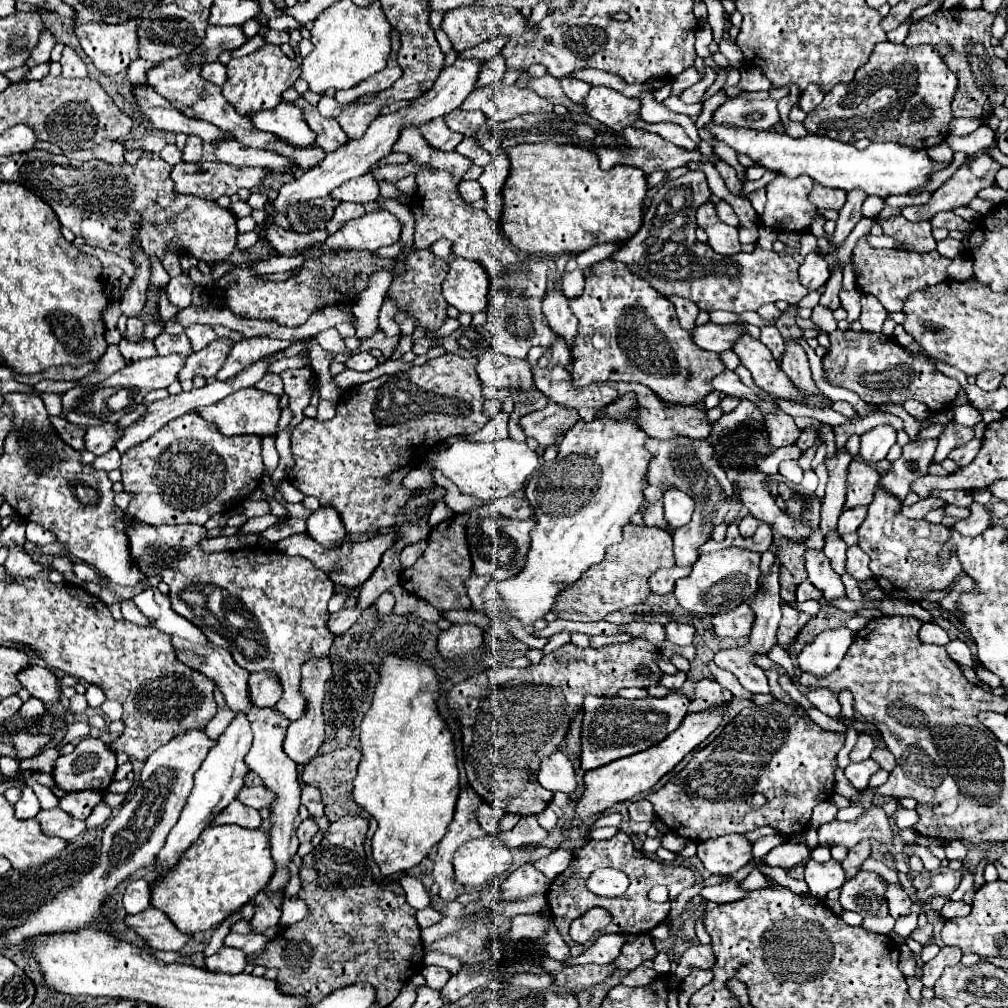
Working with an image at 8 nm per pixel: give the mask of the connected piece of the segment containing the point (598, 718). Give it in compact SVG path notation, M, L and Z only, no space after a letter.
M669 693L663 699L645 697L637 701L629 701L623 697L585 697L581 727L581 767L585 771L591 771L615 759L629 757L657 745L681 725L683 717L687 715L687 707L689 699L681 693Z

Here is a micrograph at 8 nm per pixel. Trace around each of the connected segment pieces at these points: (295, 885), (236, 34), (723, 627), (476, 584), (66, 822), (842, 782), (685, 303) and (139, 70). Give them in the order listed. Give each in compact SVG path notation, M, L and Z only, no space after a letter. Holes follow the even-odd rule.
M291 862L289 864L290 879L285 889L285 898L295 896L301 888L301 881L298 871L299 868L293 862Z
M209 25L203 45L199 45L193 55L193 63L217 61L217 55L221 51L243 47L243 43L247 43L243 27L213 27L213 25ZM203 53L205 53L205 57L203 57Z
M741 603L733 611L719 613L713 617L715 633L721 637L747 637L751 633L755 621L755 613L751 611L749 603Z
M473 575L467 581L467 591L469 591L469 597L471 597L477 611L485 611L485 603L483 603L481 593L483 593L483 587L487 587L487 581L489 581L487 577L477 577L477 575Z
M55 807L51 811L41 811L35 819L39 819L41 823L41 829L43 833L47 835L57 835L57 837L63 837L67 841L75 839L83 829L85 829L85 823L83 821L77 821L73 819L71 815L67 815L63 809Z
M837 767L837 771L835 771L835 793L843 795L843 797L847 797L847 799L851 799L851 801L855 801L855 799L861 797L861 793L855 791L855 789L851 787L851 783L847 783L845 773L843 773L843 769L839 769L839 767Z
M671 295L669 299L671 299L671 303L673 303L673 305L675 305L675 309L677 309L677 315L679 315L679 325L683 325L687 333L693 333L693 329L697 327L697 325L695 325L695 319L697 319L699 307L697 307L691 299L685 299L685 297Z
M135 59L129 67L129 79L131 79L131 85L143 85L145 83L145 71L151 69L153 65L145 59Z

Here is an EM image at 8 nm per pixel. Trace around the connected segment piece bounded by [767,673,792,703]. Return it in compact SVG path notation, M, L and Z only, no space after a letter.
M767 673L767 677L769 677L769 686L774 698L781 700L784 703L787 703L789 699L792 699L778 684L778 678L776 678L775 673Z

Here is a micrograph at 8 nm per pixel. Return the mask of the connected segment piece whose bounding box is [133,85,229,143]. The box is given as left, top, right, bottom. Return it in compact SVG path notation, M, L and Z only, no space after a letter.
M135 87L133 91L135 103L141 113L147 115L151 125L161 131L169 133L185 133L185 135L199 135L205 143L217 143L219 139L227 137L229 133L217 129L215 125L201 121L201 119L189 119L183 113L179 113L167 99L163 99L153 87Z

